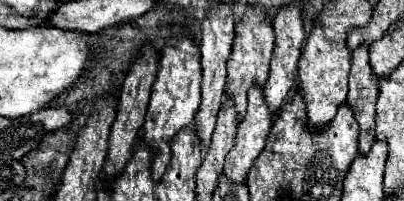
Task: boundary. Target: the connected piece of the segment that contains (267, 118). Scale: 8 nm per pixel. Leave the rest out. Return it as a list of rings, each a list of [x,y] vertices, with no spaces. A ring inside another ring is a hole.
[[[252,85],[248,91],[248,111],[244,119],[238,123],[238,131],[234,137],[234,147],[226,155],[224,175],[238,183],[244,181],[254,159],[264,149],[266,137],[272,127],[272,113],[264,99],[264,89],[260,85]]]

